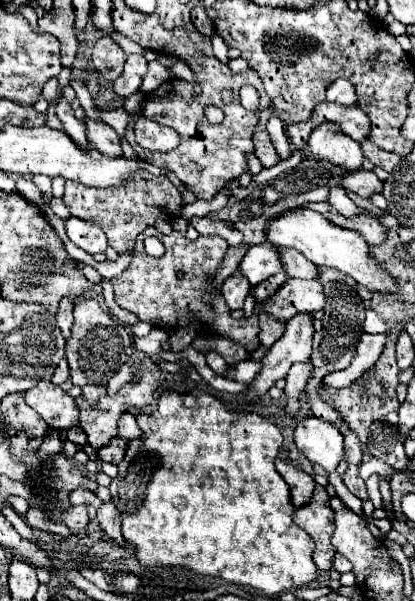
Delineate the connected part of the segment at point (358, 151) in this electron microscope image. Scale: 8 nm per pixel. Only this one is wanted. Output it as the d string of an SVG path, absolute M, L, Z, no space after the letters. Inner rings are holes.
M320 124L310 134L310 154L314 158L326 158L346 170L362 168L362 148L356 140L346 136L336 124Z

